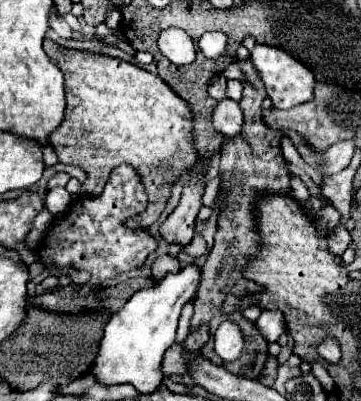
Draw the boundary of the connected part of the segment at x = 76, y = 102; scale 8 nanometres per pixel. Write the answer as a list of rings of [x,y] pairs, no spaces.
[[[46,38],[44,52],[50,56],[50,60],[62,70],[66,78],[66,112],[62,124],[48,136],[50,146],[58,154],[58,160],[62,164],[74,164],[86,170],[88,180],[82,184],[80,194],[98,196],[106,184],[106,178],[110,172],[122,164],[128,162],[136,168],[140,174],[146,192],[148,192],[148,208],[138,218],[140,226],[152,226],[160,214],[164,212],[172,186],[180,180],[184,170],[192,170],[196,162],[200,160],[200,154],[194,146],[194,114],[190,112],[190,106],[186,100],[182,100],[172,88],[158,76],[150,74],[148,70],[142,70],[130,62],[108,58],[102,54],[92,52],[78,52],[78,50],[66,50],[56,46]]]

